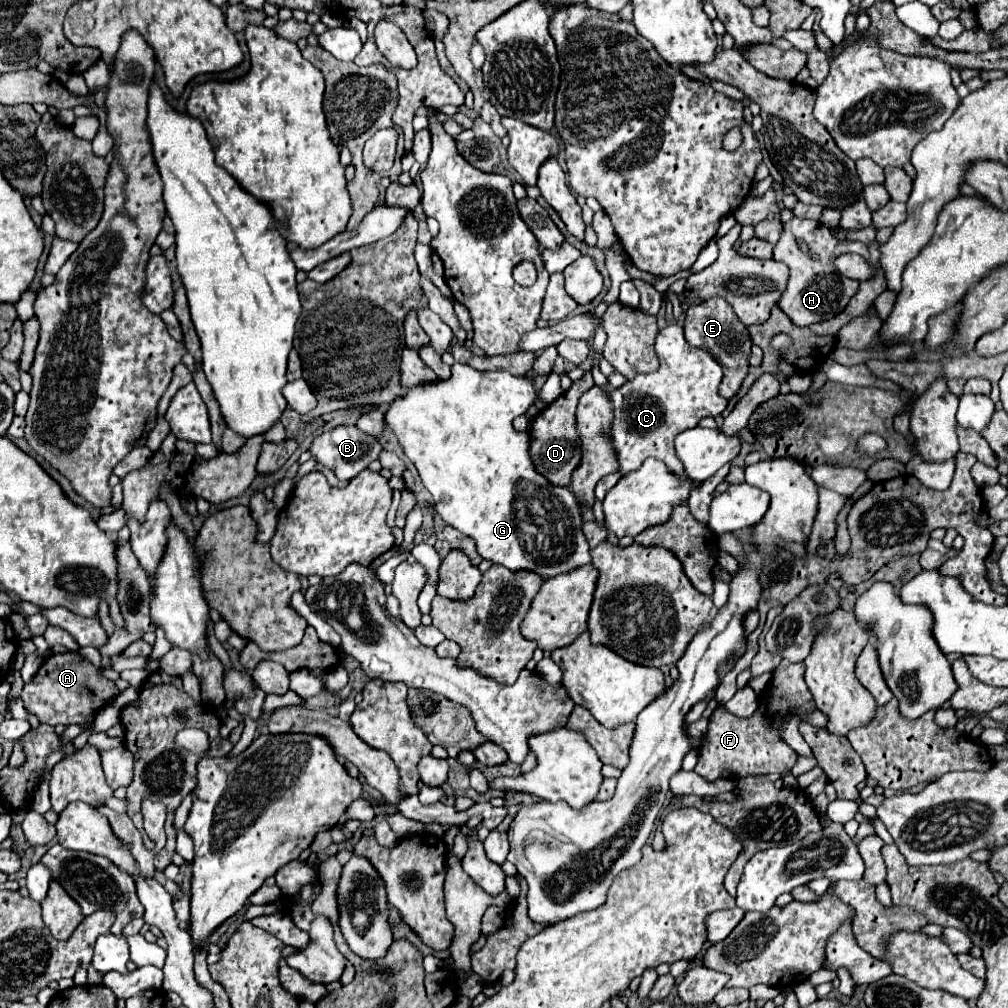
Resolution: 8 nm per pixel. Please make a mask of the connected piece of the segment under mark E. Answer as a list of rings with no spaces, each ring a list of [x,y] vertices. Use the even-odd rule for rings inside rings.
[[[708,299],[698,305],[692,305],[686,311],[684,333],[686,333],[686,341],[692,347],[700,347],[708,351],[722,365],[724,379],[720,383],[720,395],[724,395],[726,399],[732,399],[738,393],[742,379],[746,377],[746,371],[748,371],[752,341],[746,331],[746,325],[740,323],[740,319],[736,319],[734,311],[728,307],[728,303],[724,303],[724,299]]]

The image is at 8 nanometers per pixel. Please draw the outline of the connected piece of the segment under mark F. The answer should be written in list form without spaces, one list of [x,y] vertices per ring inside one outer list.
[[[786,659],[774,669],[774,675],[762,695],[758,697],[758,709],[752,717],[736,717],[728,713],[724,707],[718,707],[708,725],[708,733],[698,747],[698,765],[694,771],[706,781],[716,781],[722,777],[722,771],[728,769],[734,779],[744,779],[748,775],[764,775],[764,773],[788,773],[798,761],[796,751],[784,743],[780,737],[780,725],[790,717],[798,715],[798,711],[814,711],[812,693],[804,683],[804,663],[788,663]]]

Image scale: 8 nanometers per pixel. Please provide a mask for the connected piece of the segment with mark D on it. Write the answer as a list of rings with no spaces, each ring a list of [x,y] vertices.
[[[586,371],[582,379],[572,381],[572,387],[562,393],[554,403],[550,403],[546,409],[542,409],[530,425],[530,459],[536,467],[536,471],[540,475],[544,475],[550,483],[560,485],[560,487],[568,487],[568,479],[572,475],[572,471],[578,467],[580,463],[580,439],[576,435],[576,427],[574,427],[574,411],[578,405],[578,399],[584,391],[588,391],[588,387],[594,385],[592,373]]]

